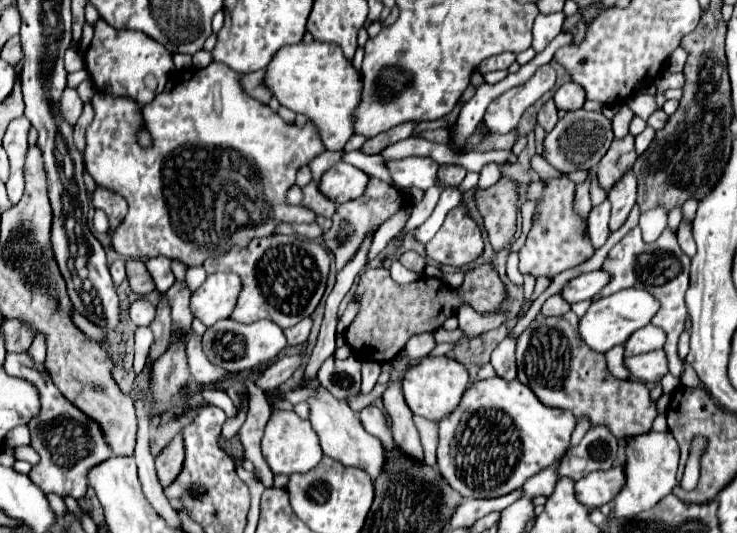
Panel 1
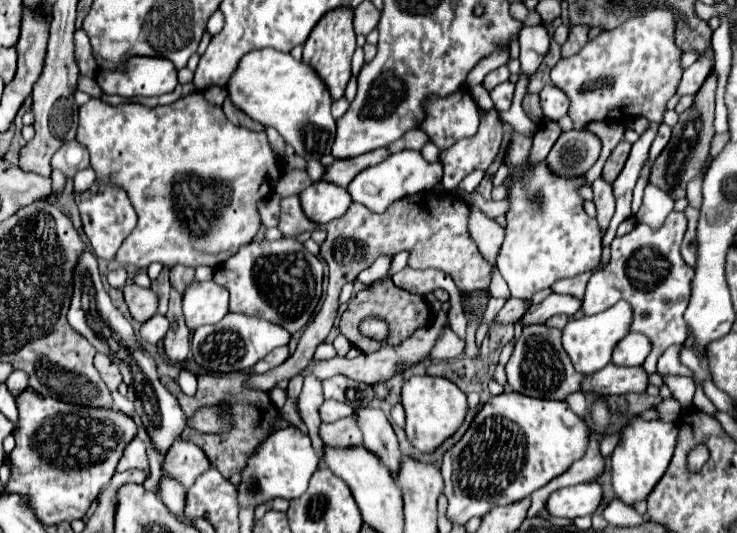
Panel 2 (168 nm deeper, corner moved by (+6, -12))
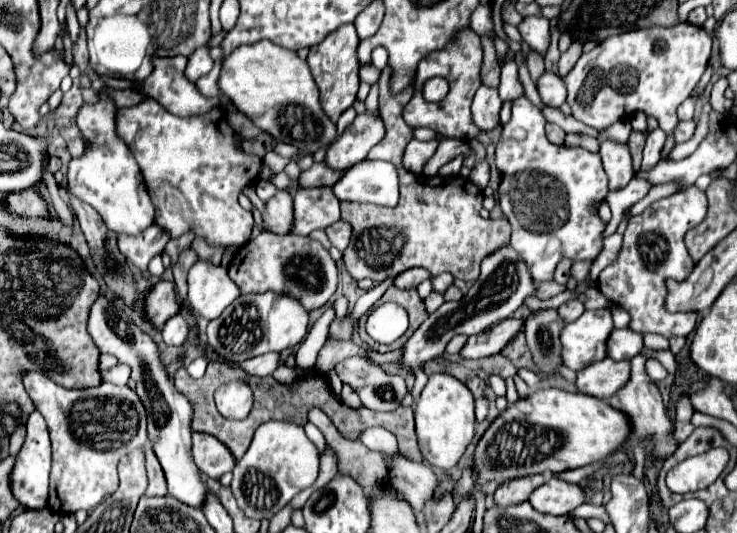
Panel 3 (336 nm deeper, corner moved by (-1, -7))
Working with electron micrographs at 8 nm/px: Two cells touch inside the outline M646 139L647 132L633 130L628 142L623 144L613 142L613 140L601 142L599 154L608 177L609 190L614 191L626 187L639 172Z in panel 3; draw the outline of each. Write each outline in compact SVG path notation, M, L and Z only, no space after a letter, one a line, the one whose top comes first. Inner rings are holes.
M632 131L628 138L628 147L632 158L632 168L635 173L639 172L641 161L642 161L642 152L645 141L647 139L647 132L642 133L638 131Z
M603 140L599 147L599 154L608 177L609 190L626 187L636 176L627 142L620 144L613 140Z

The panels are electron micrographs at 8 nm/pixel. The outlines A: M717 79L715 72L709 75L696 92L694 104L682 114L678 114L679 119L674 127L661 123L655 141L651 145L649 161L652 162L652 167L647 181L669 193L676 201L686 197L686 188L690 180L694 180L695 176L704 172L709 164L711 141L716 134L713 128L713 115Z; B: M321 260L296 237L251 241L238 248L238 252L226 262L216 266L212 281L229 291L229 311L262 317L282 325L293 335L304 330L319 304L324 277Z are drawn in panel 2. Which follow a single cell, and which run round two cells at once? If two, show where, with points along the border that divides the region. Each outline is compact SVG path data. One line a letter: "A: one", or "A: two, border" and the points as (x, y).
A: two, border (672, 127), (668, 142), (652, 163)
B: one

